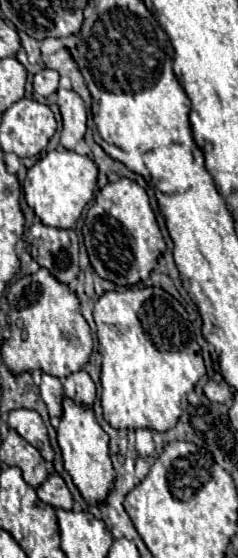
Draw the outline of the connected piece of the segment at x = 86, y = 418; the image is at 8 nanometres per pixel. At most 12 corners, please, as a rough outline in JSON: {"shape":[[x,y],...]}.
{"shape":[[64,398],[64,466],[90,504],[114,486],[108,434],[90,406]]}

